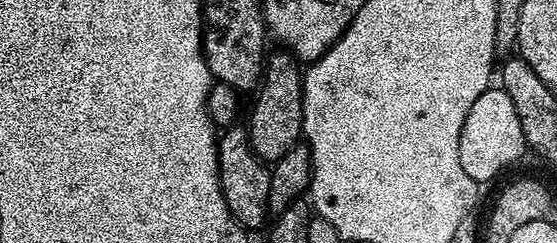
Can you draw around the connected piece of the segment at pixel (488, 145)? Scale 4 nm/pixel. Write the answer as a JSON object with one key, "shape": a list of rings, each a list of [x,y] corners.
{"shape":[[[491,87],[472,103],[468,111],[468,119],[464,119],[464,127],[460,131],[460,163],[464,171],[471,179],[479,183],[490,181],[493,177],[498,177],[513,161],[518,161],[522,157],[522,152],[527,152],[528,146],[524,139],[524,131],[520,131],[520,119],[516,119],[516,107],[512,107],[512,99],[501,87]]]}

